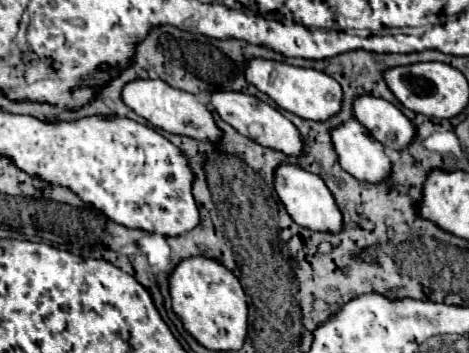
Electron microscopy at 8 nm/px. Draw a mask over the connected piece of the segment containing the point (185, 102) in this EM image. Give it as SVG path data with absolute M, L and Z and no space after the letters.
M132 80L124 84L122 88L122 100L126 106L130 106L138 116L146 118L152 126L162 128L172 134L182 134L182 136L192 136L196 140L206 140L206 142L218 142L222 132L216 128L212 112L196 100L196 96L176 90L162 80Z

